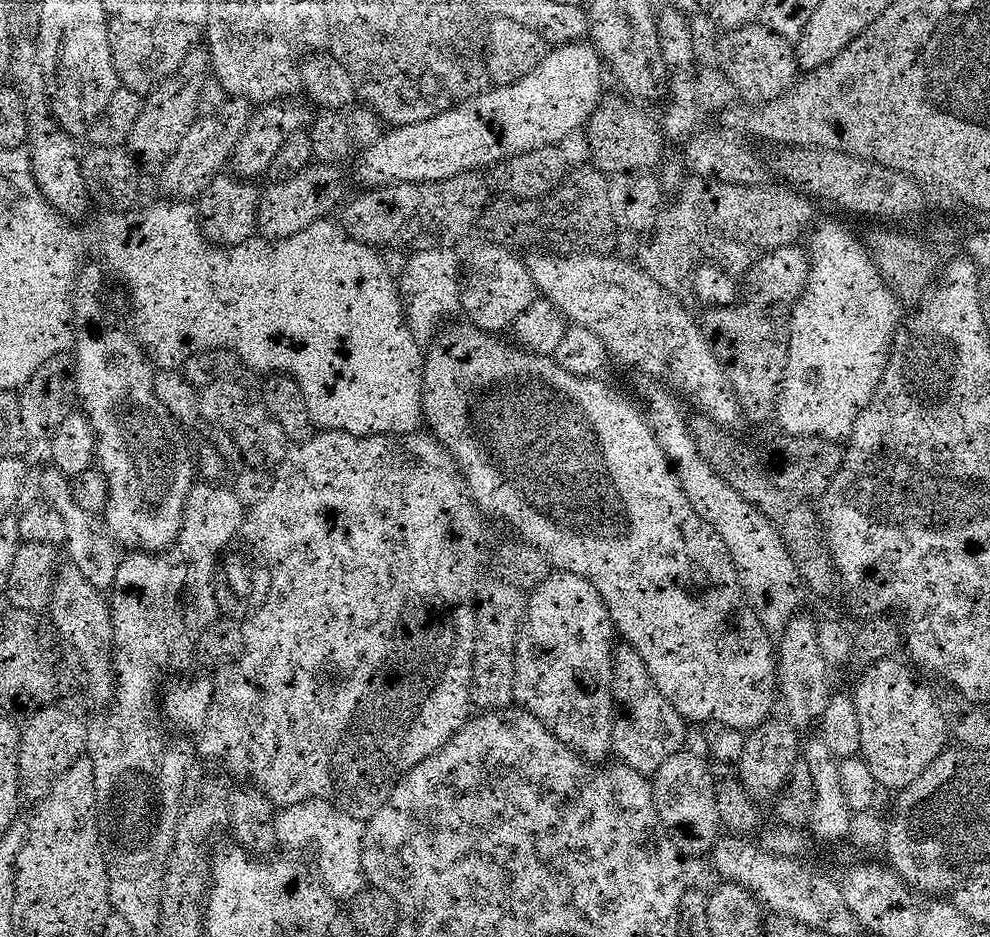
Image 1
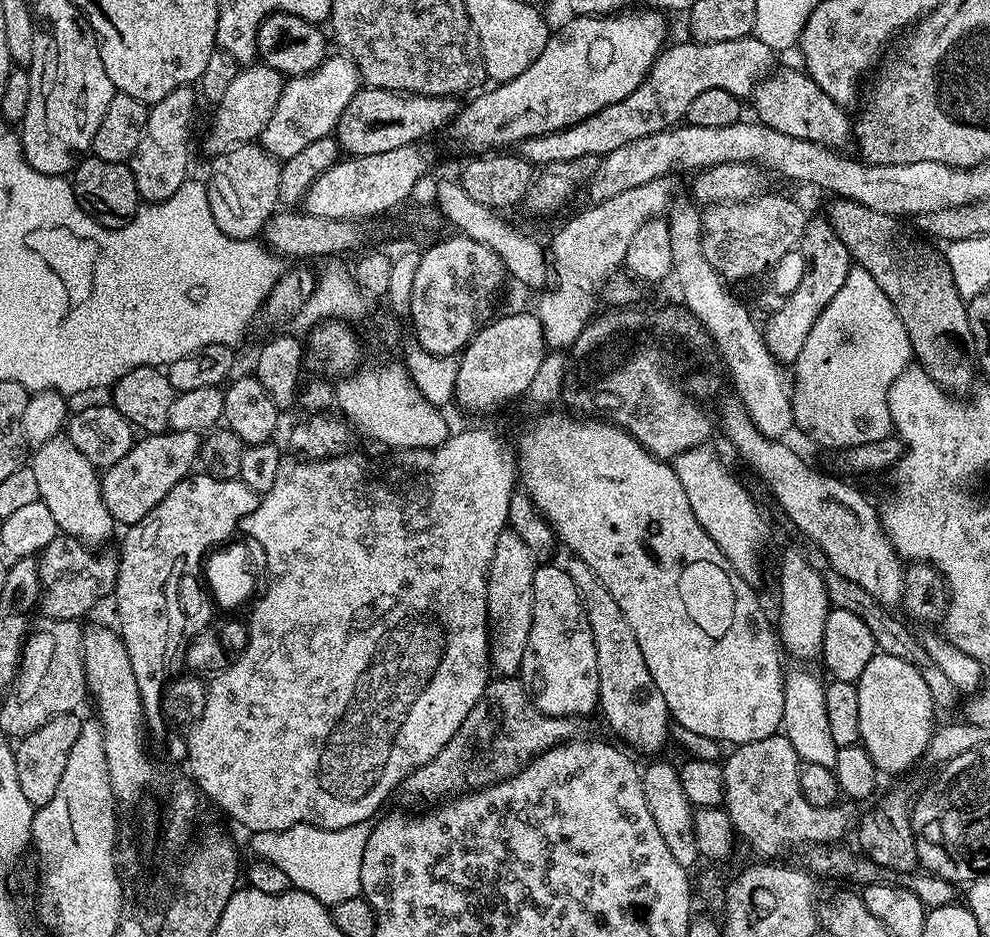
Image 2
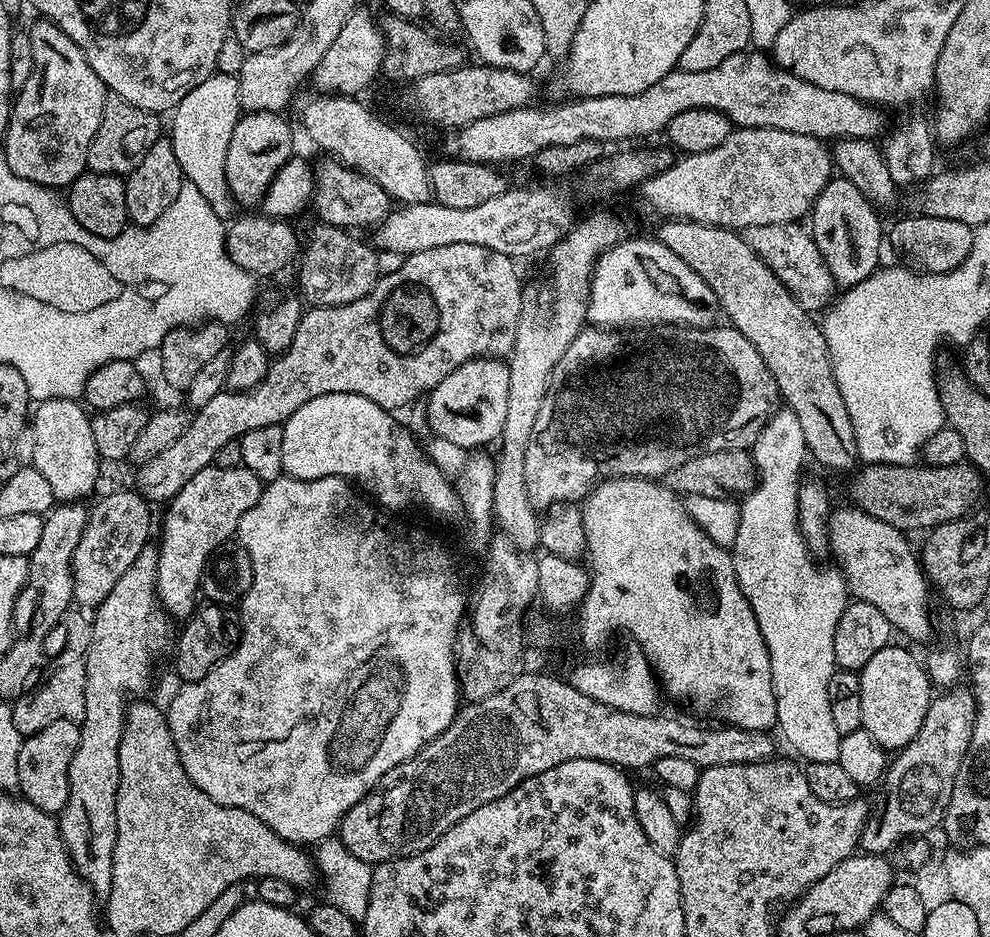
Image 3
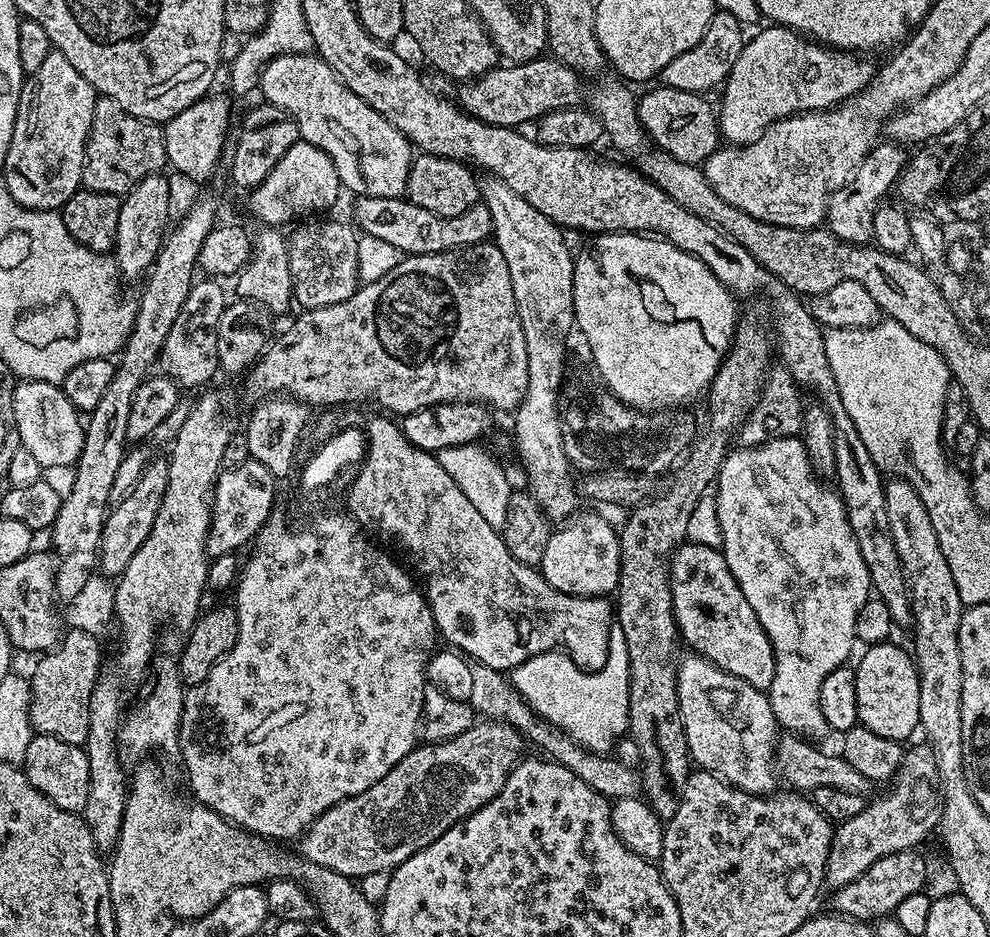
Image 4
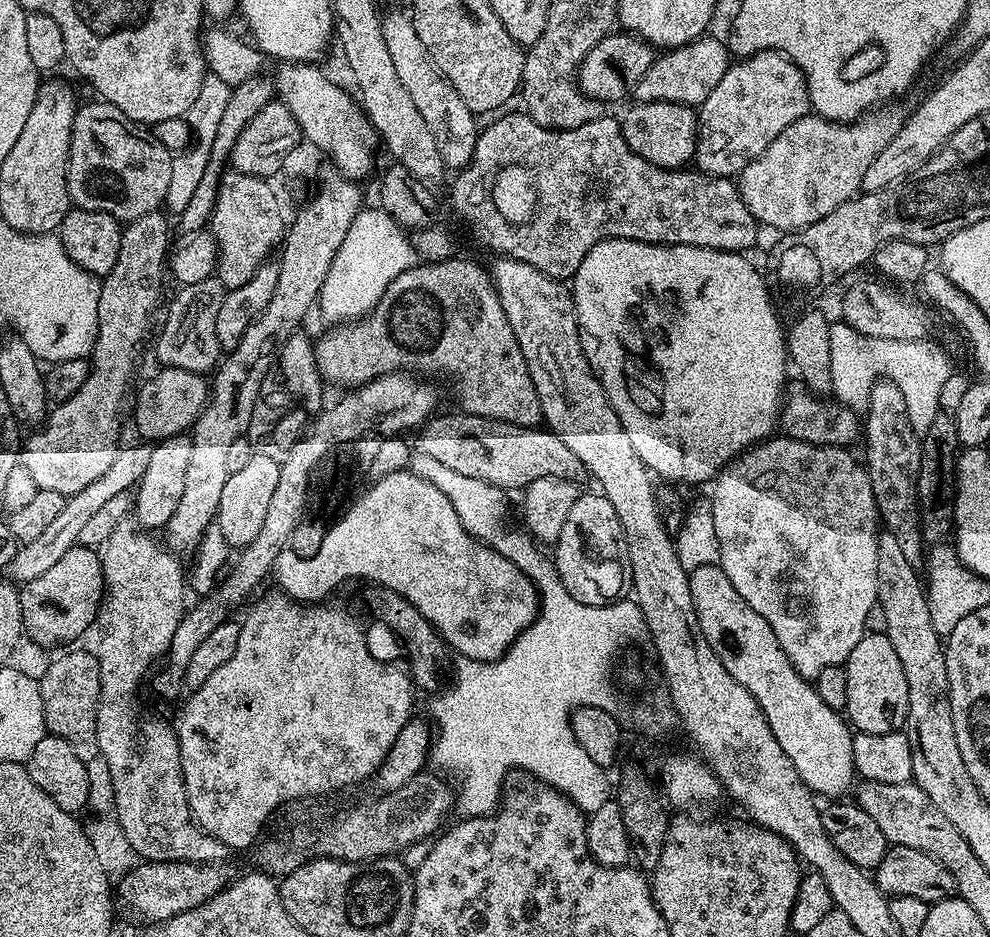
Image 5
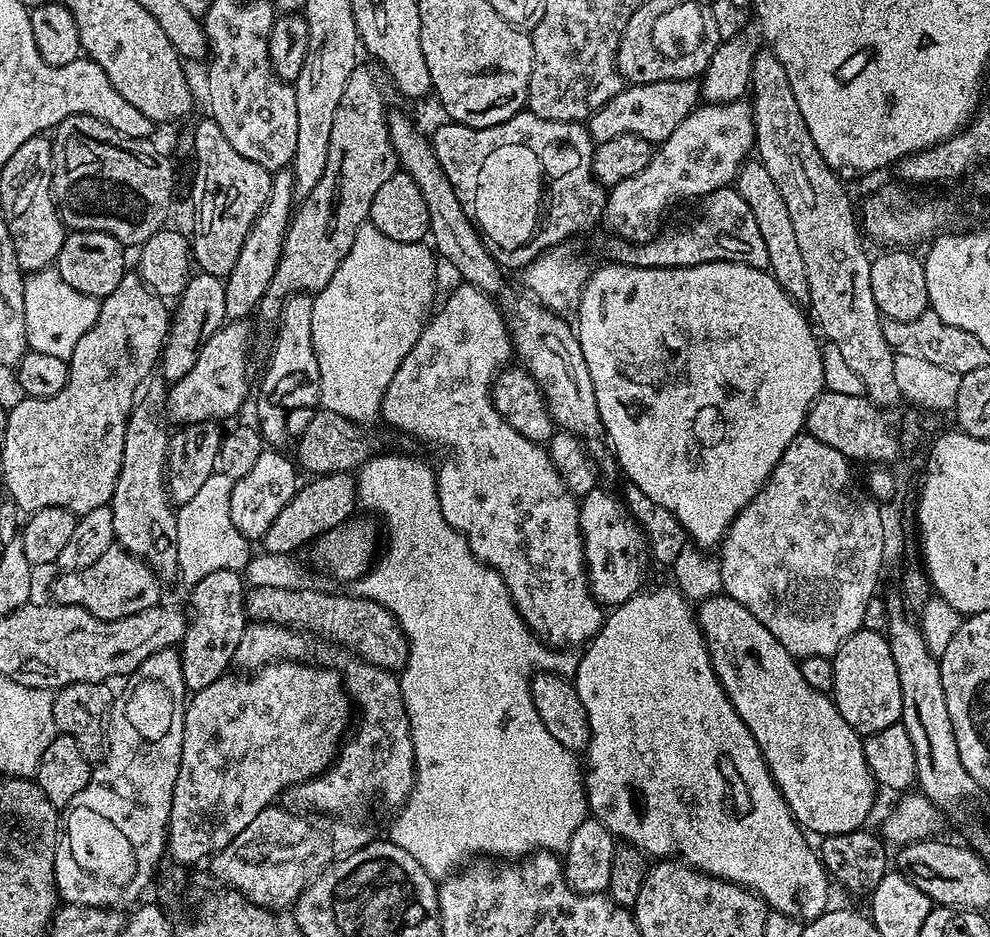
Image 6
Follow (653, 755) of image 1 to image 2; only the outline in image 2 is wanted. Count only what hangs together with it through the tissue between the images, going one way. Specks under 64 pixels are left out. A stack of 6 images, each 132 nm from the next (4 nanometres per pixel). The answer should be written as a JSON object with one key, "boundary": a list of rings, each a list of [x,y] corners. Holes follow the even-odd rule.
{"boundary":[[[560,550],[554,557],[554,563],[570,574],[570,582],[574,582],[578,598],[588,615],[590,634],[594,634],[594,654],[598,654],[599,715],[604,715],[613,734],[621,736],[629,749],[658,751],[668,740],[670,713],[666,698],[662,698],[662,690],[658,690],[650,669],[646,667],[646,658],[642,658],[642,646],[638,646],[638,638],[634,638],[634,630],[630,630],[630,622],[626,622],[626,614],[622,614],[622,606],[614,602],[614,594],[602,586],[598,574],[594,574],[582,558],[570,551]]]}

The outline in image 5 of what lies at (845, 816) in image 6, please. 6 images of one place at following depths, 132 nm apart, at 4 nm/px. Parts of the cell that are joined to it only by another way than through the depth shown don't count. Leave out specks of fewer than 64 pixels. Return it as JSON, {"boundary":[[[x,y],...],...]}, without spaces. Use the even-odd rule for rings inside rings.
{"boundary":[[[719,564],[695,566],[688,573],[688,581],[694,610],[698,614],[698,626],[702,626],[702,634],[706,642],[710,642],[714,654],[718,654],[722,666],[730,670],[733,678],[742,682],[742,686],[746,686],[750,694],[754,694],[770,730],[774,732],[774,738],[778,738],[778,746],[786,750],[786,758],[794,762],[794,770],[798,770],[809,792],[820,798],[823,796],[828,796],[824,798],[847,797],[844,795],[847,792],[849,795],[854,788],[856,767],[852,761],[853,733],[845,717],[837,709],[826,706],[826,702],[818,698],[815,687],[794,670],[790,658],[778,646],[778,638],[774,638],[774,630],[770,622],[766,622],[766,618],[762,618],[762,614],[758,614],[748,605],[746,598],[742,598],[742,594],[734,590],[730,578],[726,578]]]}

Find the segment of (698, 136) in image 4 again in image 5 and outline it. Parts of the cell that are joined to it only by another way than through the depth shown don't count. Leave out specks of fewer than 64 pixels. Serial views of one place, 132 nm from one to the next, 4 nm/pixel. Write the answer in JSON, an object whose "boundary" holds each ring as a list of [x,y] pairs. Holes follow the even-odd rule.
{"boundary":[[[646,102],[645,104],[633,103],[629,110],[620,120],[620,128],[624,131],[626,146],[638,158],[650,162],[659,168],[680,170],[684,164],[693,159],[696,150],[696,133],[698,131],[698,112],[695,107],[674,102]]]}

